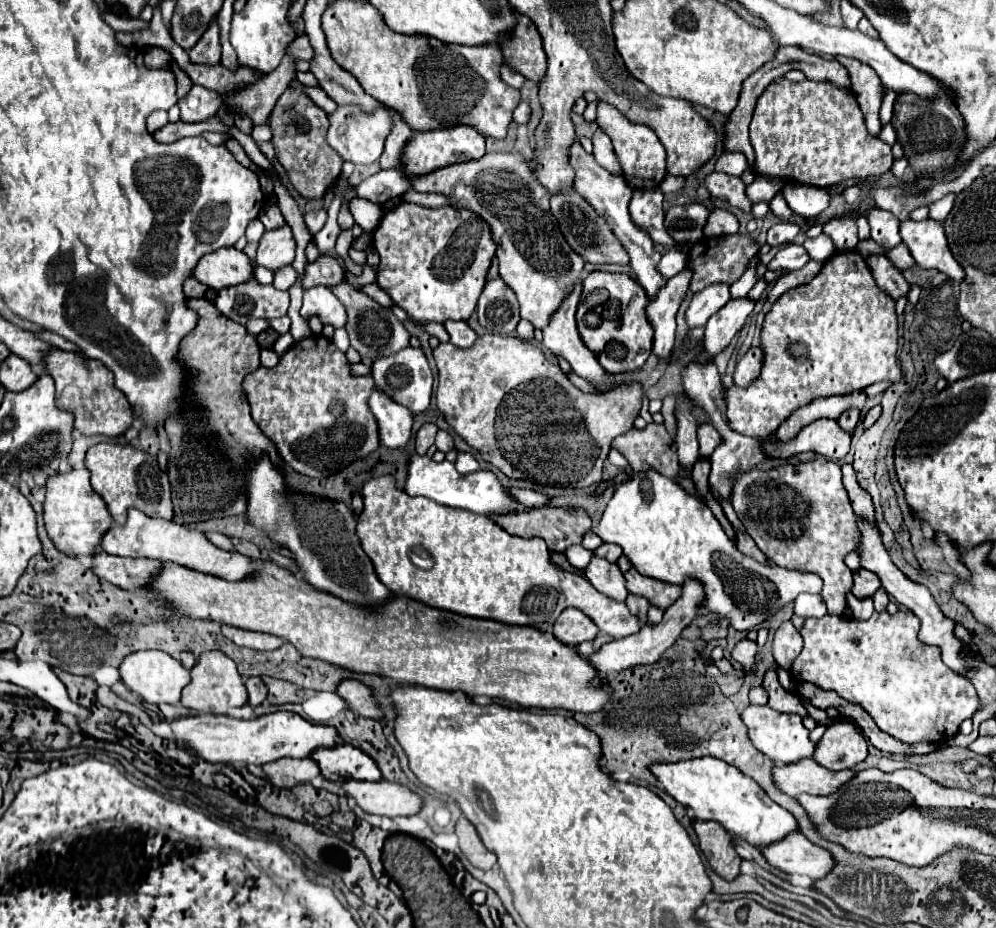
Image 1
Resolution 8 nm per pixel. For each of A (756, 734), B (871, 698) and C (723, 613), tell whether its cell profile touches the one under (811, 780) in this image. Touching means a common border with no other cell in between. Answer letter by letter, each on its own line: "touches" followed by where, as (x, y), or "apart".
A: touches (793, 762)
B: apart
C: apart

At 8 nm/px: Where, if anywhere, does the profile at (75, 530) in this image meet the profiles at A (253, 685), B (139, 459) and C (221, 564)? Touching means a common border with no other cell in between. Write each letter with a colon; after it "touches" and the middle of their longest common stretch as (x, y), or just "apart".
A: apart
B: touches (99, 494)
C: touches (104, 535)

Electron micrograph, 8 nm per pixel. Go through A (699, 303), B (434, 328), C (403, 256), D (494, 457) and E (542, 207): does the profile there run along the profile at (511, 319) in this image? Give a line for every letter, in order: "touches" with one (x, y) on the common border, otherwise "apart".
A: apart
B: apart
C: touches (480, 295)
D: touches (498, 333)
E: touches (514, 294)

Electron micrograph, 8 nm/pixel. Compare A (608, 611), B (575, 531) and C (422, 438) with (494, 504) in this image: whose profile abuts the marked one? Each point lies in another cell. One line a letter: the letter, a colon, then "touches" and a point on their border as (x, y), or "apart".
A: touches (444, 504)
B: touches (506, 512)
C: touches (417, 452)

